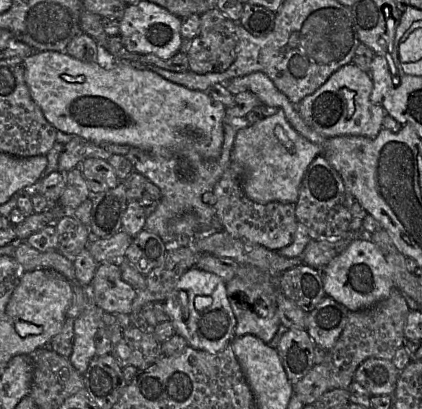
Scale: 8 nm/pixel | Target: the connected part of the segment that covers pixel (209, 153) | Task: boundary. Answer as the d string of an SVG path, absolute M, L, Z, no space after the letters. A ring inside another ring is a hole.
M35 52L22 65L32 99L46 120L60 132L77 135L87 143L128 145L189 161L215 161L221 155L226 107L212 99L207 92L188 89L149 70L120 64L102 67L96 62L80 61L64 52Z

